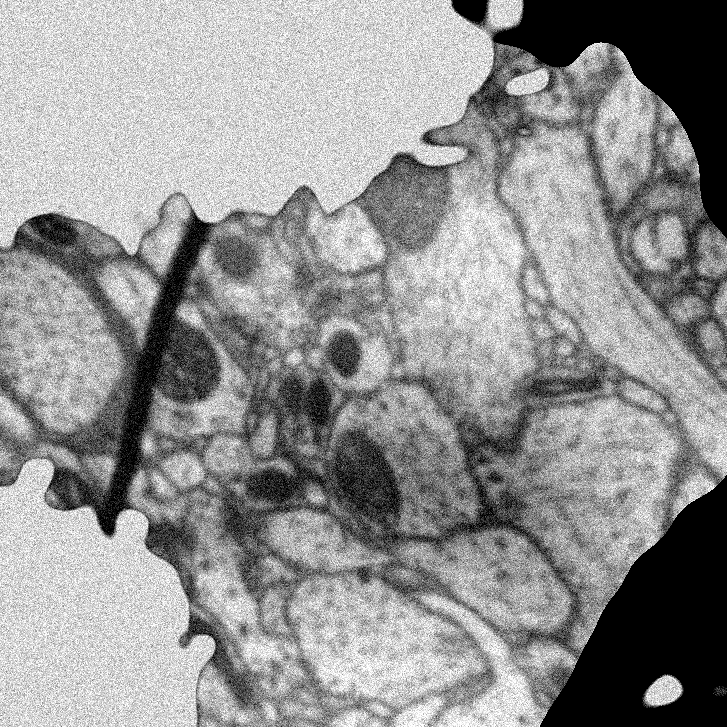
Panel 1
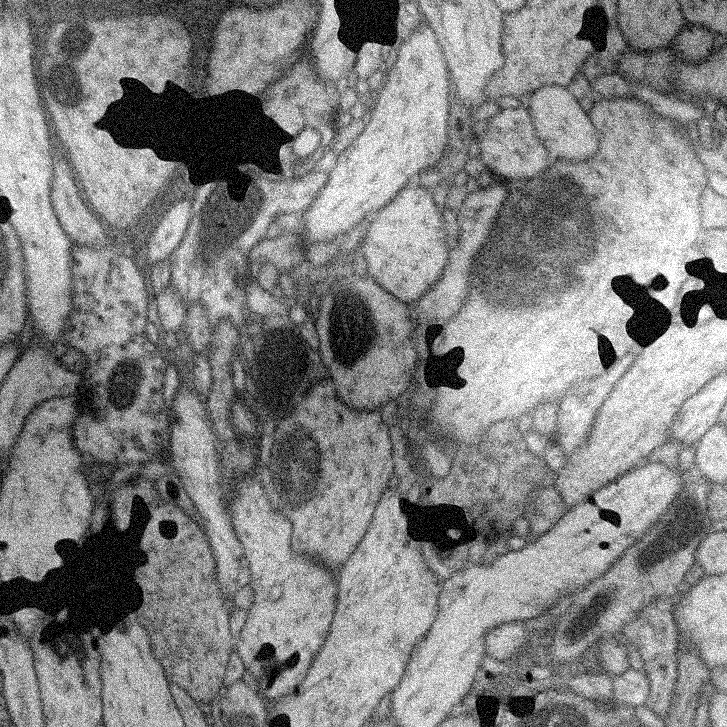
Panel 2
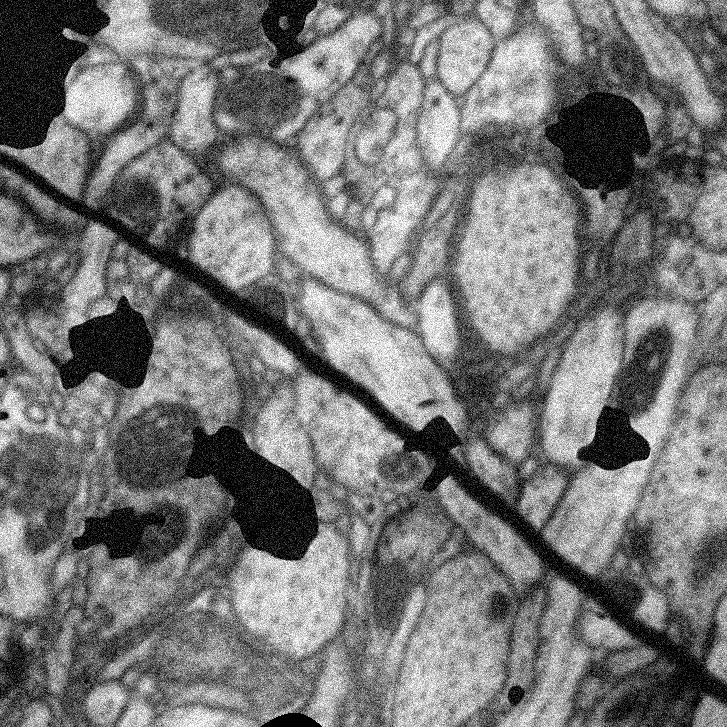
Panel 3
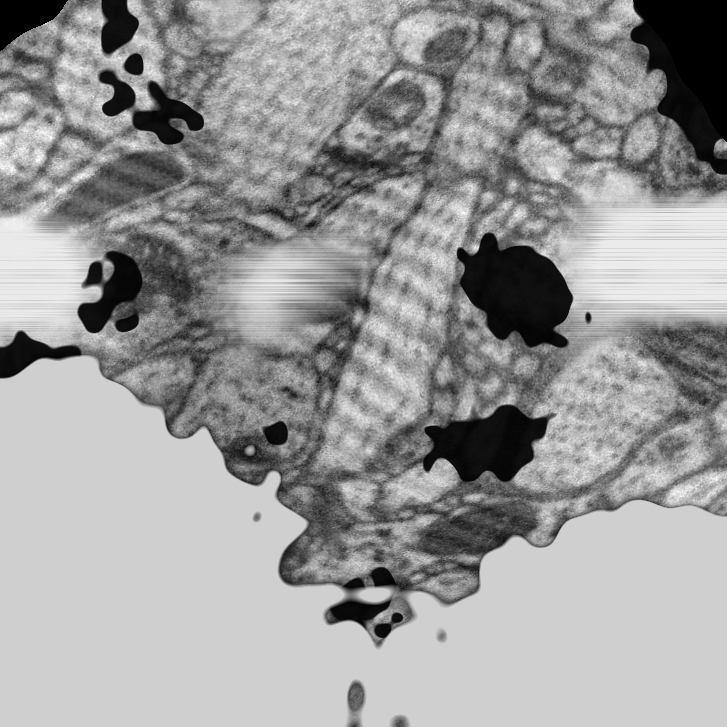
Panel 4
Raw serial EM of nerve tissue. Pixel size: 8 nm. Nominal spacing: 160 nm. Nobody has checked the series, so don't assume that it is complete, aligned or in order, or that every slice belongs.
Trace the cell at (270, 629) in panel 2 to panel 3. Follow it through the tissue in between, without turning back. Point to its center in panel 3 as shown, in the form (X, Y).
(293, 583)

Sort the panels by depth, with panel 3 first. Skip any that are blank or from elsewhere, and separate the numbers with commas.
3, 4, 2, 1

